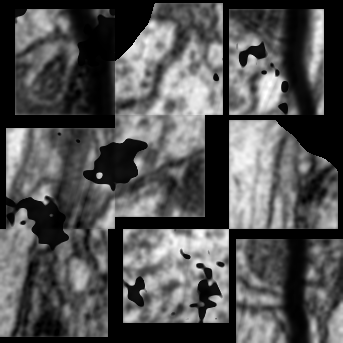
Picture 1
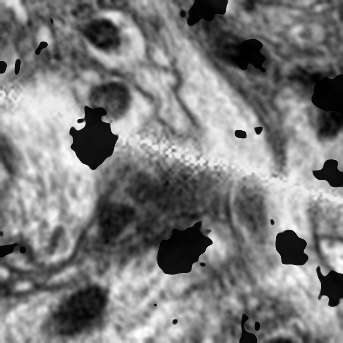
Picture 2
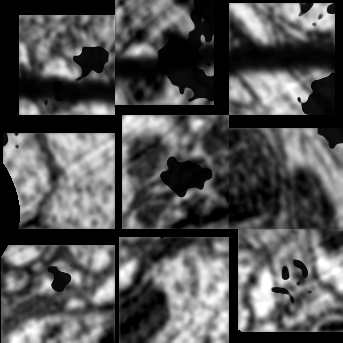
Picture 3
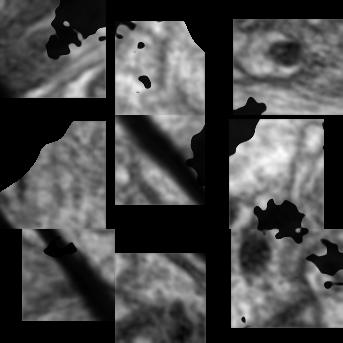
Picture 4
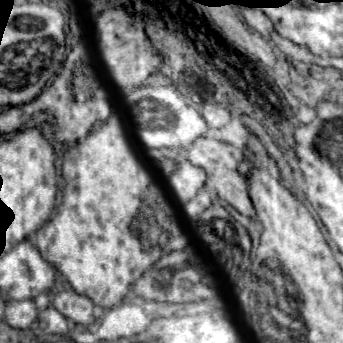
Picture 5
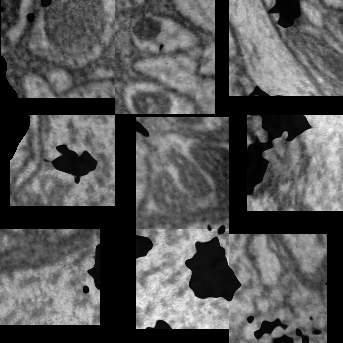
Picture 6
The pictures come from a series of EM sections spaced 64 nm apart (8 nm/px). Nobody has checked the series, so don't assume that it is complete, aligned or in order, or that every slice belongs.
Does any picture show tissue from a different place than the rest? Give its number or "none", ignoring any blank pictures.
none

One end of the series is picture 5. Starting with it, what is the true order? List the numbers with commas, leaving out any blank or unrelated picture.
5, 3, 2, 4, 1, 6

